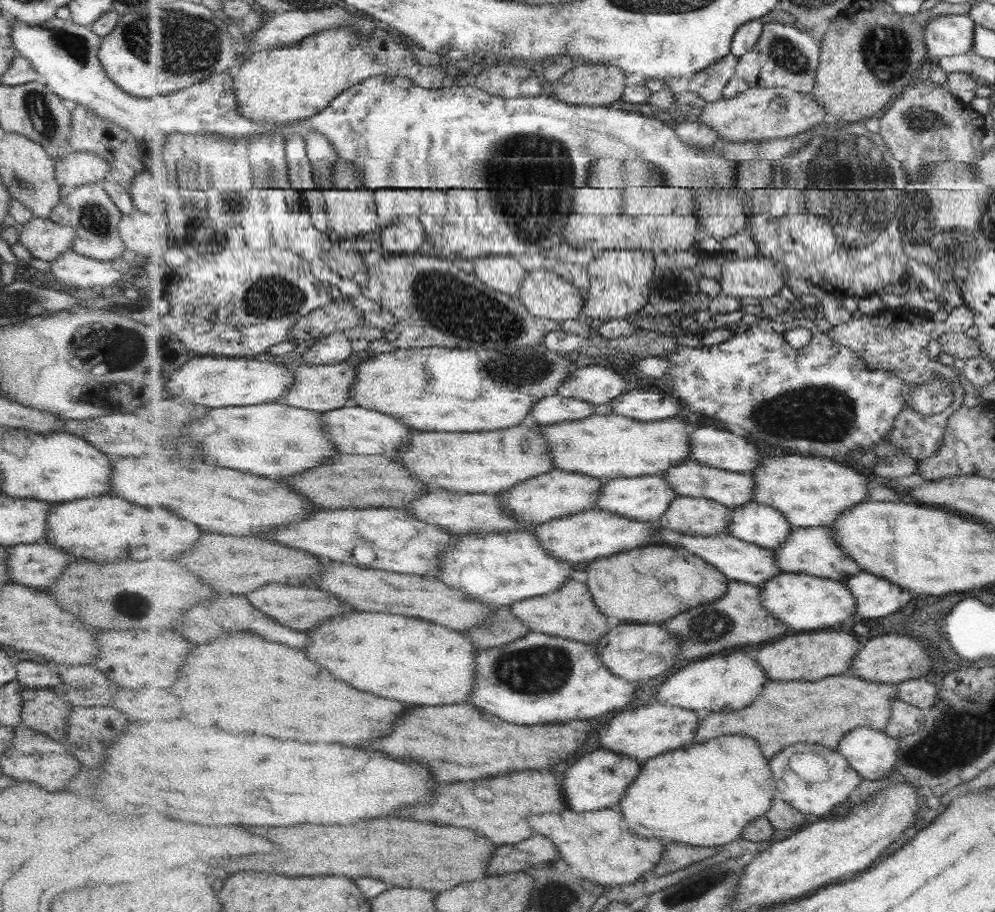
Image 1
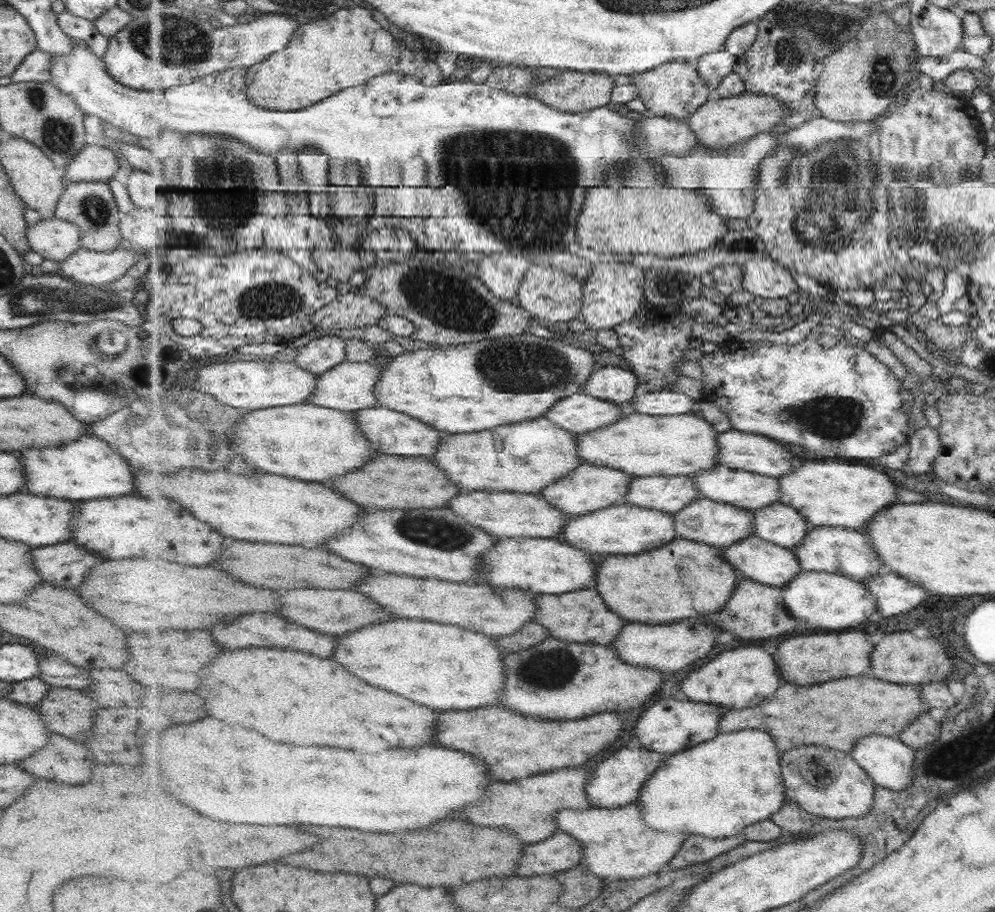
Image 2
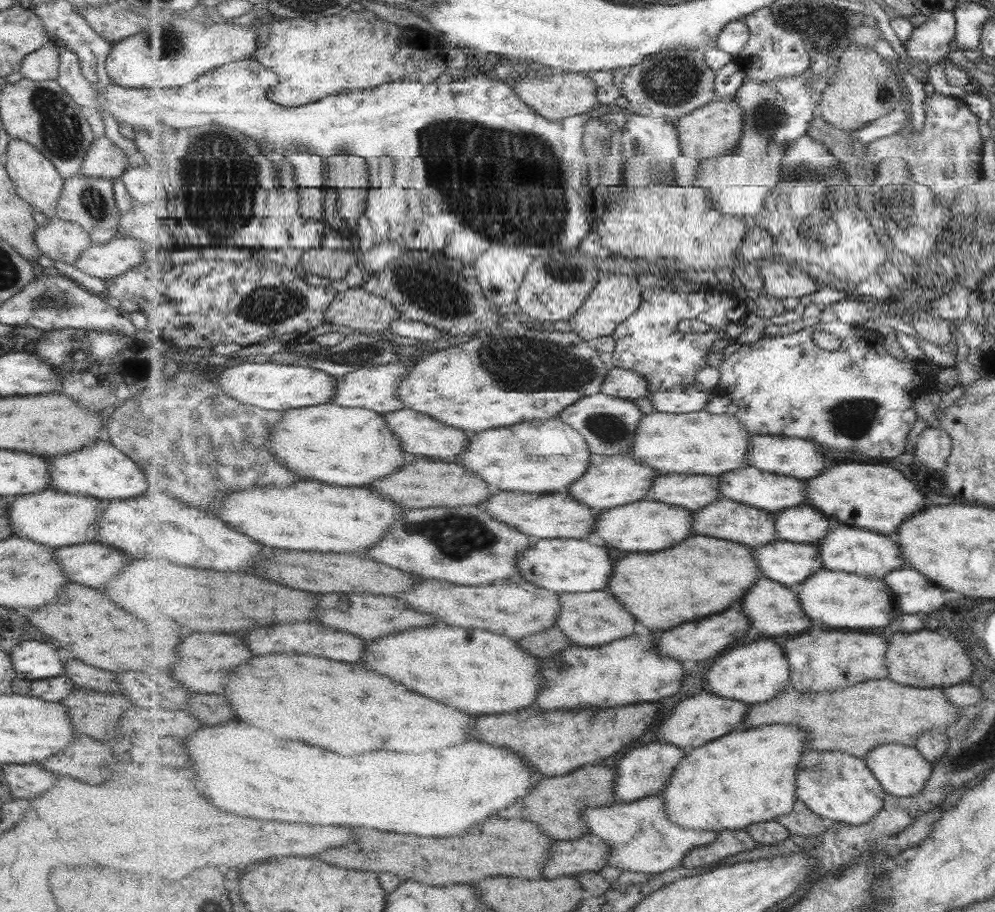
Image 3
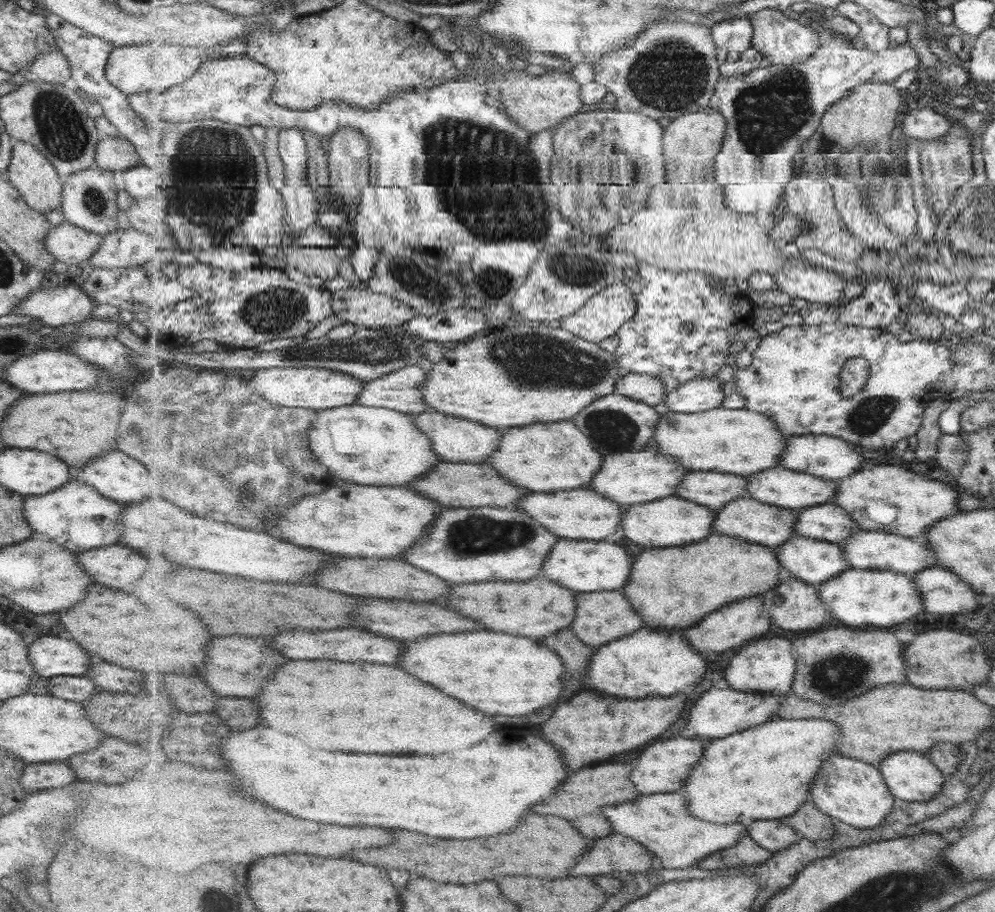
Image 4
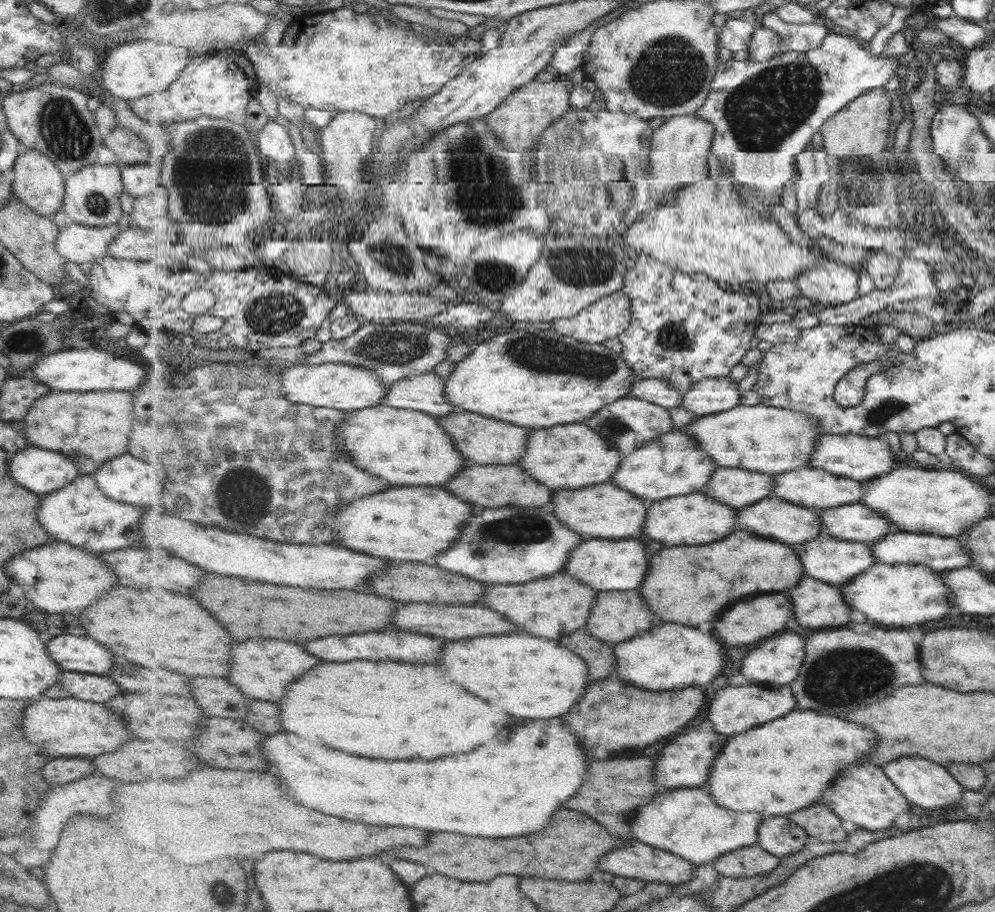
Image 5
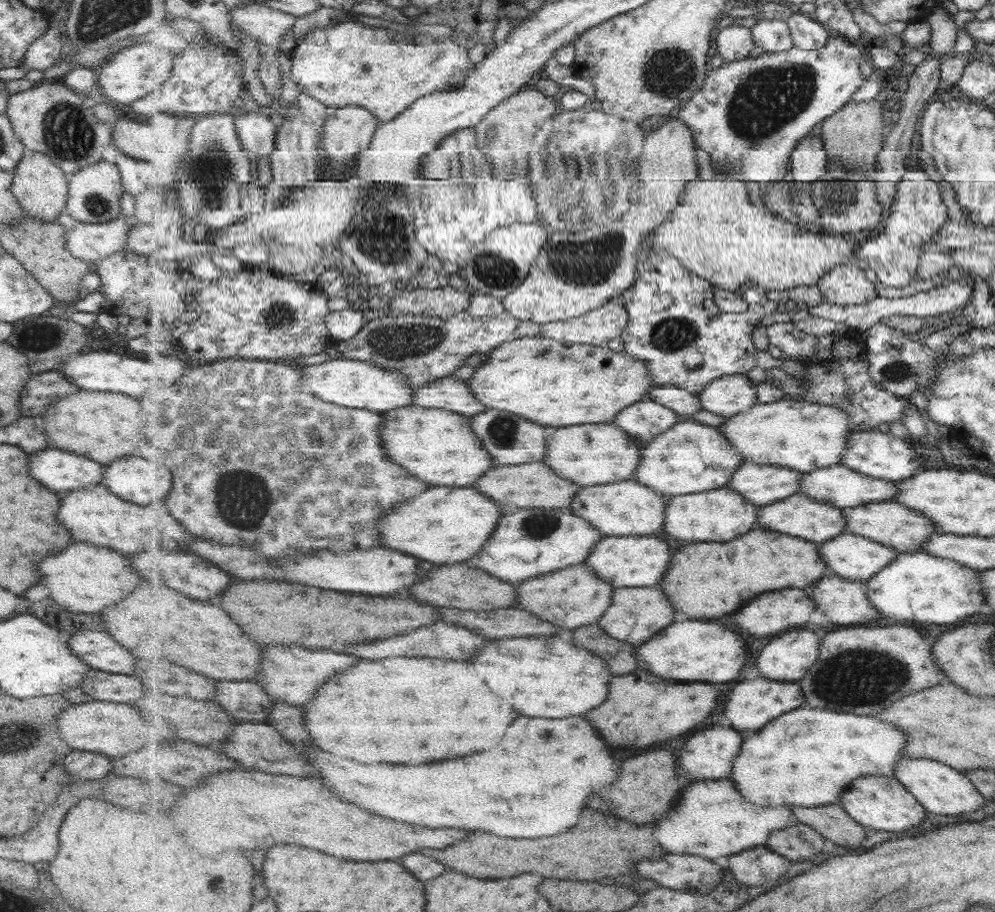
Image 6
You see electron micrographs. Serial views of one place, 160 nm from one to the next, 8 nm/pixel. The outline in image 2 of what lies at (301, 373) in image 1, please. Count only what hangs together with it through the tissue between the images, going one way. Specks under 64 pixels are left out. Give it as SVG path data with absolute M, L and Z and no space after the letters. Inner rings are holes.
M351 360L338 364L318 377L314 395L307 404L328 407L333 410L355 411L380 407L376 395L376 384L380 381L381 366L369 362L353 362Z

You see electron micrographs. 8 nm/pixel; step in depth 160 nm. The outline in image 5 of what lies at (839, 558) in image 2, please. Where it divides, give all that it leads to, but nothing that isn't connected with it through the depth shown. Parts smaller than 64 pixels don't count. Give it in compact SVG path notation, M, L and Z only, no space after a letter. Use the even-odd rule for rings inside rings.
M892 530L885 538L872 544L871 548L879 563L888 565L895 563L925 565L938 573L945 570L969 567L972 564L972 559L965 550L965 547L953 537Z

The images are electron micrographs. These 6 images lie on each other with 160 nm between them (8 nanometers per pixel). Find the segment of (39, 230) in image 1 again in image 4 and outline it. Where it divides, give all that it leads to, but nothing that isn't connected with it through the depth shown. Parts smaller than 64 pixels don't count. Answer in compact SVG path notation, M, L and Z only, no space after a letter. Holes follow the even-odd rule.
M63 220L57 227L51 227L44 245L55 260L76 265L92 258L101 239L102 235L87 232Z

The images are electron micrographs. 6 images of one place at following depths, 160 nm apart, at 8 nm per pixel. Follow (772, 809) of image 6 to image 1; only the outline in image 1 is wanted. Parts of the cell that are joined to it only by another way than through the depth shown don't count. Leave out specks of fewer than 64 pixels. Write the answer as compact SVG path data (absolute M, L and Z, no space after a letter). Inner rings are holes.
M569 808L545 814L532 814L528 818L533 832L553 841L561 859L577 867L581 876L590 882L603 885L623 885L640 881L645 873L654 870L665 853L659 838L639 838L624 822L620 810L603 809L578 813Z

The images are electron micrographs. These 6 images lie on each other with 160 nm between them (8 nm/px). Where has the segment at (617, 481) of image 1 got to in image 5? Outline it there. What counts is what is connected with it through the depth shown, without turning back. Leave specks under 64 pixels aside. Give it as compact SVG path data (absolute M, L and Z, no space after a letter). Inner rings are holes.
M718 467L708 484L708 490L702 493L738 510L773 496L776 482L773 475L741 469Z

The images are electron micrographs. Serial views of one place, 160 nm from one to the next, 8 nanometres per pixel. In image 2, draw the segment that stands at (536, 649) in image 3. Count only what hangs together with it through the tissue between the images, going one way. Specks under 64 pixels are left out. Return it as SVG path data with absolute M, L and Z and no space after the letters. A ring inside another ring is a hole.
M534 620L533 622L528 622L515 634L497 637L496 640L500 646L500 650L508 653L527 650L551 637L552 634L550 630L546 626L543 626L543 624Z

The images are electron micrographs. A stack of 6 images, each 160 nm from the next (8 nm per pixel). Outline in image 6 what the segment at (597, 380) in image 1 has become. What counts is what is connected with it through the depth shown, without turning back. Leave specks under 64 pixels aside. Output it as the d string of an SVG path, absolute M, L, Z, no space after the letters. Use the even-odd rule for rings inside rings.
M654 384L648 398L675 411L680 420L691 420L692 416L703 409L700 398L696 393L672 385Z

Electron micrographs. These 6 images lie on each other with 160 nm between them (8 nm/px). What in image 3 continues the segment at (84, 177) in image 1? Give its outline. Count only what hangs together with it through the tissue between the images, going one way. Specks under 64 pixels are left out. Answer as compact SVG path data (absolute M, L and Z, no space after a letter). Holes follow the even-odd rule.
M105 136L97 137L80 166L81 175L117 179L133 162Z

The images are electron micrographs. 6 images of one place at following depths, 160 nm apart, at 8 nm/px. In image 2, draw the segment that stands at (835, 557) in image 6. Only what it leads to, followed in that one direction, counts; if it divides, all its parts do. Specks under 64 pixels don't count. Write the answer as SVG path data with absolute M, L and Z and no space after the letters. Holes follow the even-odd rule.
M757 535L744 538L733 546L722 547L721 550L730 565L733 565L742 576L764 585L783 589L803 571L794 549L779 546L777 543L766 541Z

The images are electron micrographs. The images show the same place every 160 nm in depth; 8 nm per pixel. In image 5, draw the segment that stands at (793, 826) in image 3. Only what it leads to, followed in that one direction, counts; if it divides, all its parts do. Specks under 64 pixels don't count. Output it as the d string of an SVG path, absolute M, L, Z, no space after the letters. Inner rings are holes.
M817 803L786 816L797 823L809 837L821 842L843 842L849 833L843 828L843 820L831 807Z

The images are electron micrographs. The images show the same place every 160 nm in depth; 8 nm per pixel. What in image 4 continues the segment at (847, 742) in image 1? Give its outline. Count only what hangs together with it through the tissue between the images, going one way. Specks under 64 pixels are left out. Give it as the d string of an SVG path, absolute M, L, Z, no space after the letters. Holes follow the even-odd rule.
M917 751L894 752L879 768L896 798L907 802L927 802L942 789L945 776L928 755Z

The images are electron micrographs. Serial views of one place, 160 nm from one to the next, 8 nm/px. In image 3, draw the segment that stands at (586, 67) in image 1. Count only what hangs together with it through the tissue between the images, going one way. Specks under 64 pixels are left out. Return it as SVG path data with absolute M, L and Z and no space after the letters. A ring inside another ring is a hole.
M555 71L552 75L544 77L518 78L512 82L512 86L523 102L527 102L537 114L549 120L563 120L590 113L591 108L599 105L599 86L587 73Z

